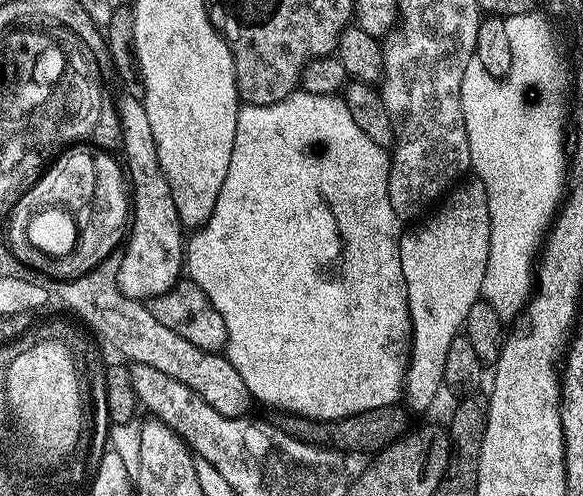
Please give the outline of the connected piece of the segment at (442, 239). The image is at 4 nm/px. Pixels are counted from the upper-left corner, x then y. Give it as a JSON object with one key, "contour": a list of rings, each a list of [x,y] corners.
{"contour":[[[479,182],[463,184],[447,193],[444,208],[437,207],[425,224],[410,229],[408,233],[405,231],[398,240],[400,269],[408,291],[408,317],[412,320],[402,400],[416,412],[430,407],[440,388],[445,387],[444,371],[450,342],[461,335],[470,306],[481,299],[484,291],[492,219],[484,185]]]}

